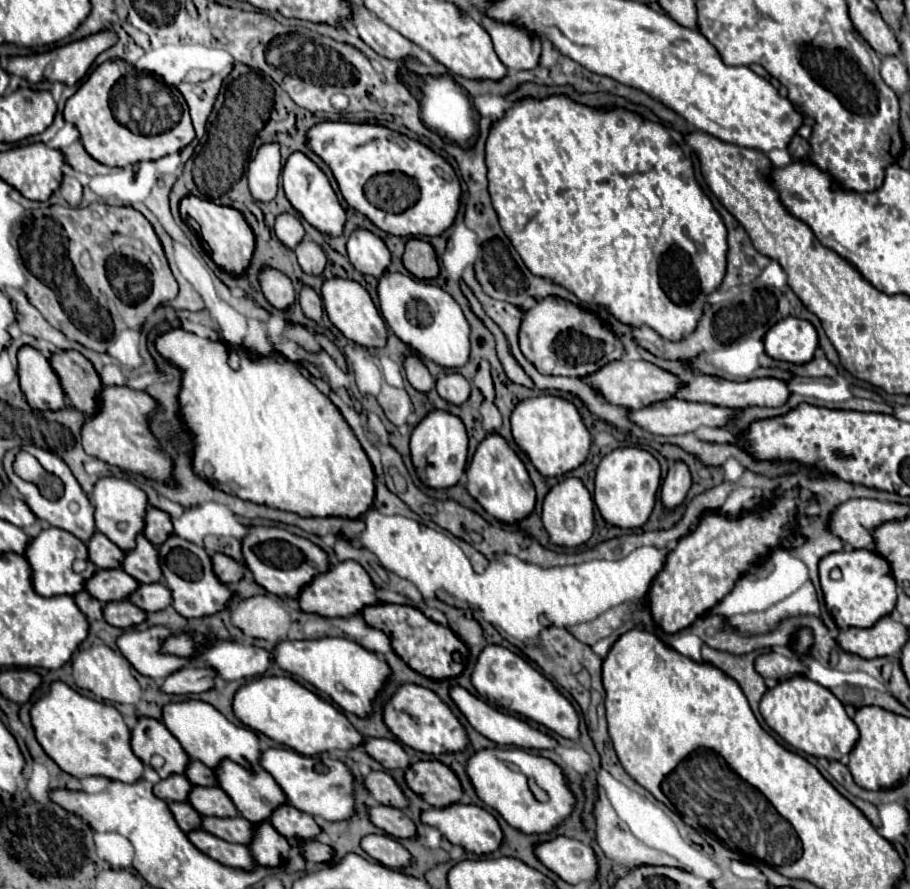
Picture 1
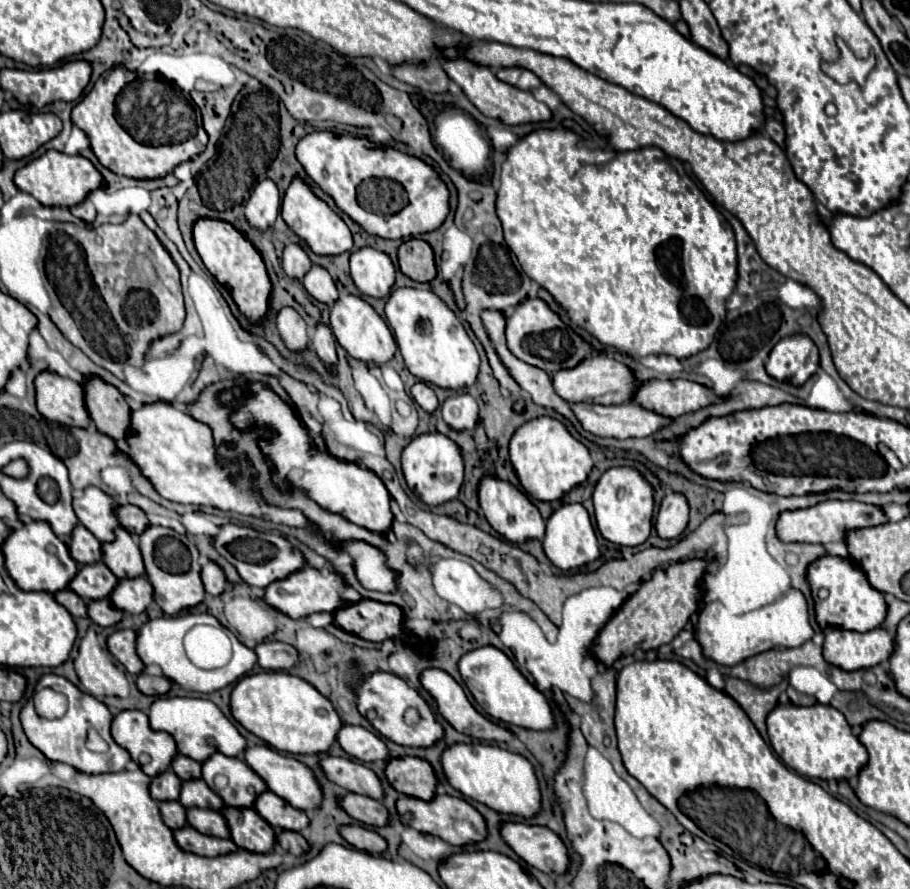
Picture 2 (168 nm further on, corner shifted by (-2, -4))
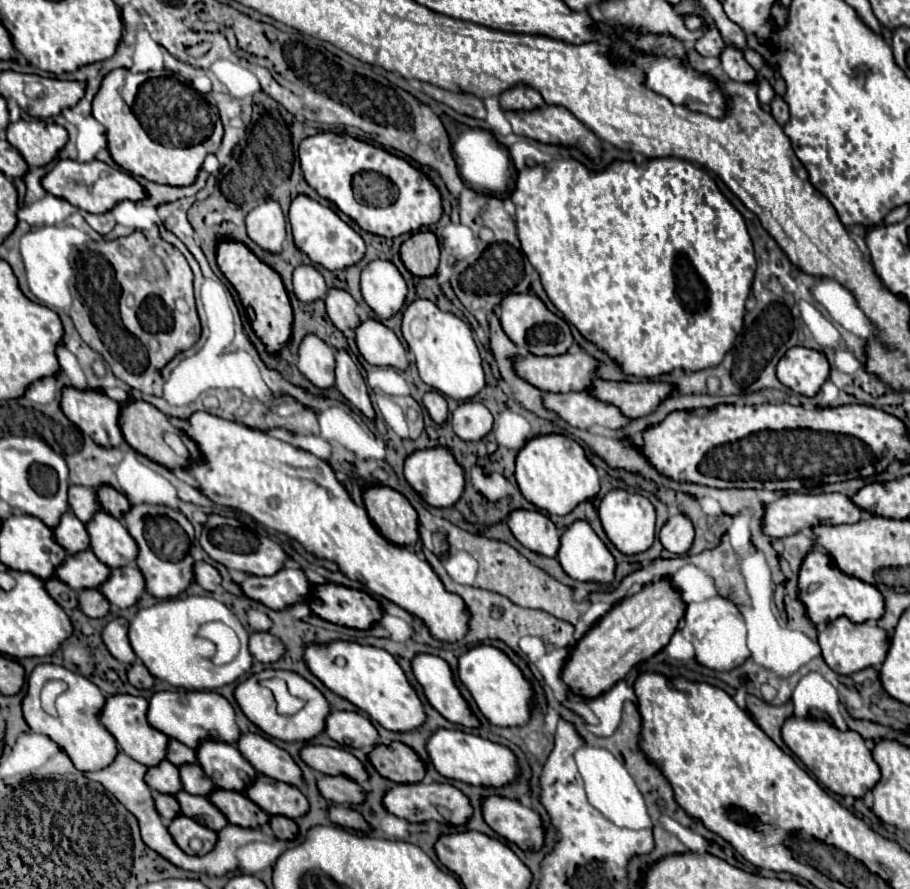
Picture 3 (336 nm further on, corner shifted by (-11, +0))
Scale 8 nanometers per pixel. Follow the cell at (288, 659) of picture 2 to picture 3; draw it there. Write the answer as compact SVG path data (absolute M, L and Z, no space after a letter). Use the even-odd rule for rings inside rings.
M252 632L250 634L250 654L264 664L270 664L282 656L282 642L268 632Z

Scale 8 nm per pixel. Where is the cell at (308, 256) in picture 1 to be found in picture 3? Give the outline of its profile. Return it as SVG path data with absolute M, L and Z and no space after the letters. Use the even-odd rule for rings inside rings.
M332 288L328 290L324 302L326 302L328 318L340 332L350 332L356 326L360 326L360 314L356 310L358 304L354 302L354 298L348 292Z

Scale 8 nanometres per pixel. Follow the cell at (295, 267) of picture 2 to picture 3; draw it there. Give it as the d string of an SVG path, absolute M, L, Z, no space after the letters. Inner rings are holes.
M298 266L294 270L294 294L300 302L314 302L328 292L322 274L314 266Z

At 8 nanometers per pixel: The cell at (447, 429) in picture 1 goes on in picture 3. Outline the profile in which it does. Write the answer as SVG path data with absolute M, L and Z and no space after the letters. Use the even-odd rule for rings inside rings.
M430 448L430 450L418 450L412 456L406 458L404 464L404 478L406 482L420 494L420 498L434 506L434 508L450 508L458 502L458 498L464 492L464 472L454 460L454 456L446 448Z

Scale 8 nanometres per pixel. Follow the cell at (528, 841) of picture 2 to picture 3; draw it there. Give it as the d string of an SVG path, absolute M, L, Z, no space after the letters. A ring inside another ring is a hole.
M488 796L482 798L482 818L498 836L518 844L522 850L542 848L544 830L540 816L532 808L510 798Z

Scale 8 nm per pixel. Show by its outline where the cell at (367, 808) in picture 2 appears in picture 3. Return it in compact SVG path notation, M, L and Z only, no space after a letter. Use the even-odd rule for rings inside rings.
M322 776L316 780L320 794L334 804L360 804L364 800L364 790L346 776Z

